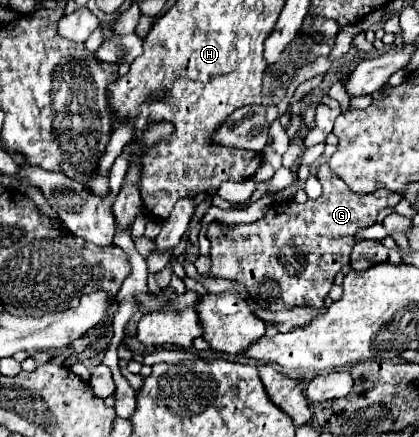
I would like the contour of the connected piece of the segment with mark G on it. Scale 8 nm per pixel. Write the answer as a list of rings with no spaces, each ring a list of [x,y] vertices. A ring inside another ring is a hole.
[[[326,163],[318,167],[318,181],[322,183],[322,195],[316,201],[302,205],[296,201],[276,203],[262,219],[250,225],[236,225],[228,233],[224,233],[218,223],[210,223],[206,231],[212,259],[210,275],[242,283],[248,295],[270,311],[292,307],[318,309],[320,299],[326,299],[332,287],[334,275],[350,263],[358,229],[374,225],[382,209],[392,209],[402,199],[398,193],[388,191],[354,197]],[[292,249],[298,253],[290,253]]]

